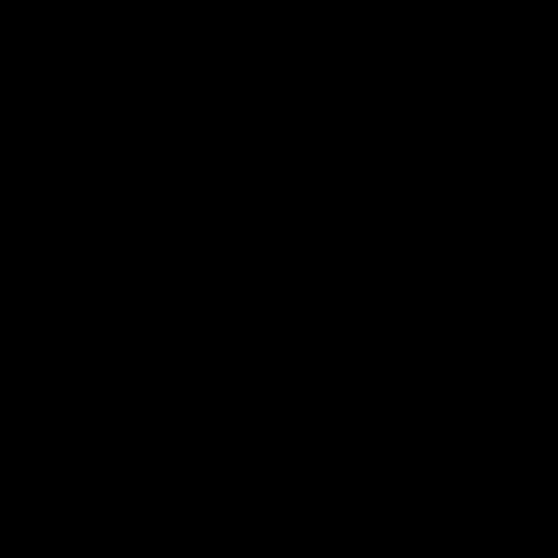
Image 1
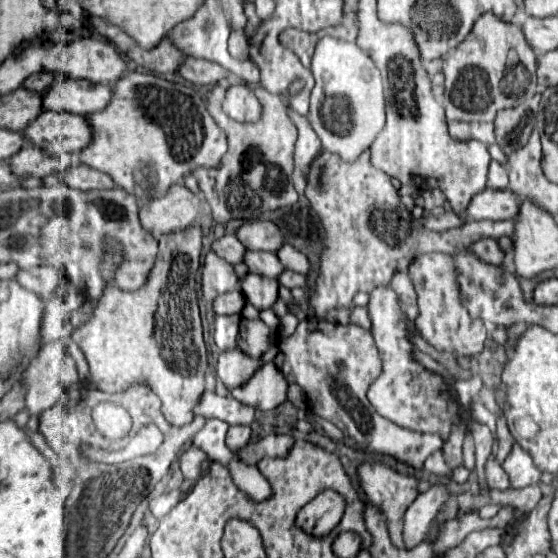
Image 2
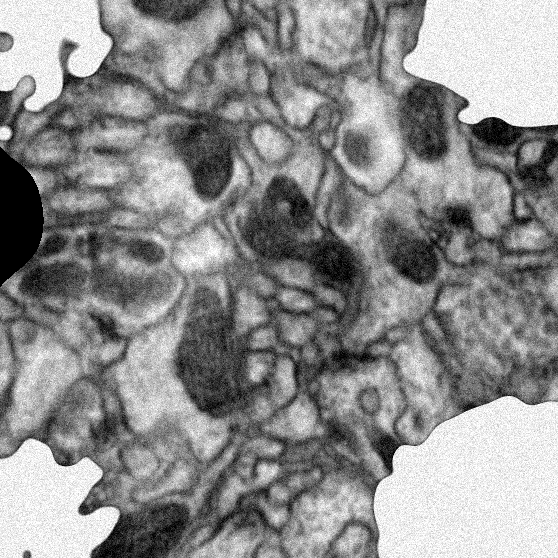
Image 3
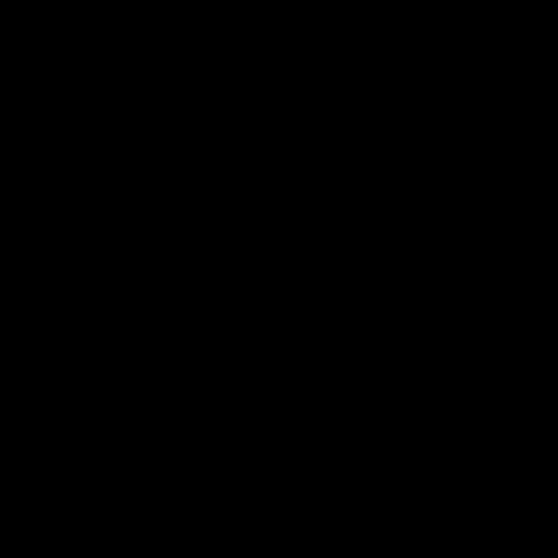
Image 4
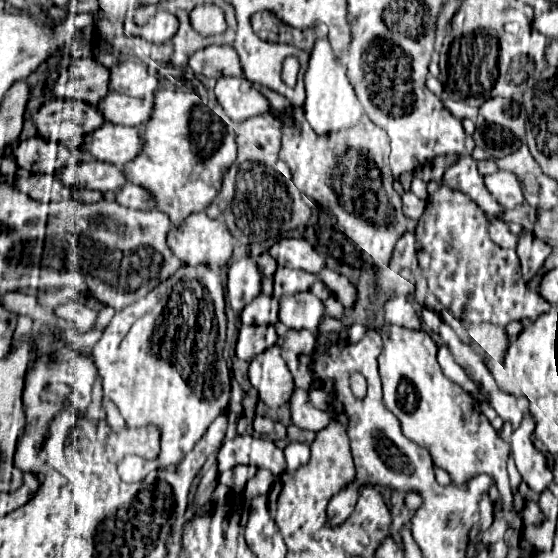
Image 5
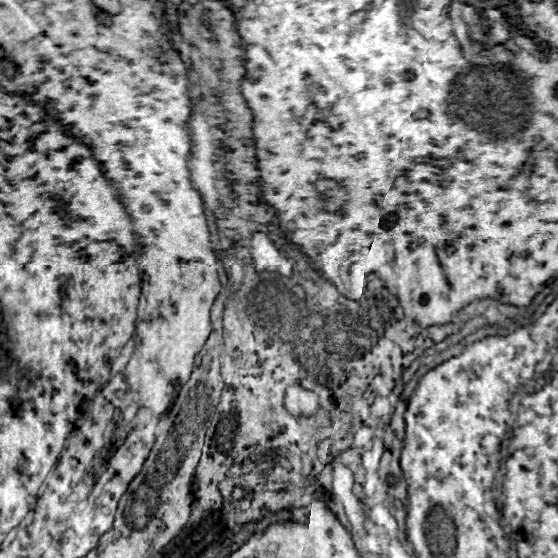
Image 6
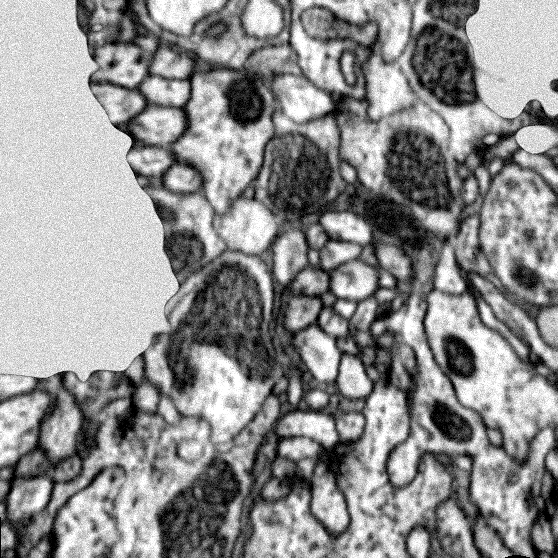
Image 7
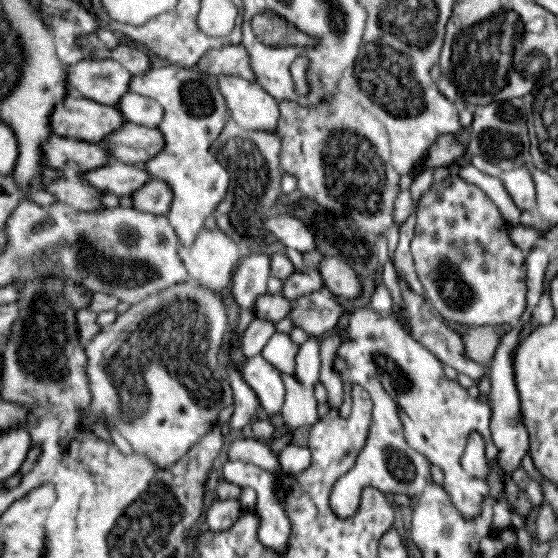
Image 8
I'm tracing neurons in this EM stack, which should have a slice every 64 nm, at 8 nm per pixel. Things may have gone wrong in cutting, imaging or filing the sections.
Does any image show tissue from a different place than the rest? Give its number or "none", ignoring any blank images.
6

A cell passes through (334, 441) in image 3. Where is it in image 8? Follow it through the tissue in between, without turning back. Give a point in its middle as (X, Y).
(301, 407)

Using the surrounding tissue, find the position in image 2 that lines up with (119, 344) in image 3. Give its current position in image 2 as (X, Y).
(92, 306)

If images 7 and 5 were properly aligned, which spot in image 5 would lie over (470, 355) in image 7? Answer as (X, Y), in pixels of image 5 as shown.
(421, 394)

